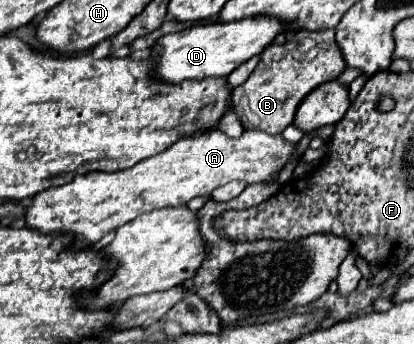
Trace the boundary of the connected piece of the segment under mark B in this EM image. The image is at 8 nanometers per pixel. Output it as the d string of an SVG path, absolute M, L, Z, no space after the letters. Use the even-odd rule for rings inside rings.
M334 29L289 32L283 45L266 47L260 63L256 65L256 69L252 71L248 81L244 85L238 85L232 89L234 111L246 131L256 129L256 131L264 131L268 135L280 135L292 123L298 103L320 83L334 81L344 69L346 69L346 63L334 41ZM307 37L316 42L320 51L311 61L298 61L293 57L293 50L300 41Z

